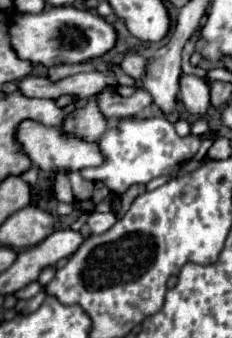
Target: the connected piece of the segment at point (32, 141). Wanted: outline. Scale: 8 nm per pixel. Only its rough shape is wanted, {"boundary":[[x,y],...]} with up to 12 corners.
{"boundary":[[22,120],[16,138],[44,172],[100,166],[96,142]]}

